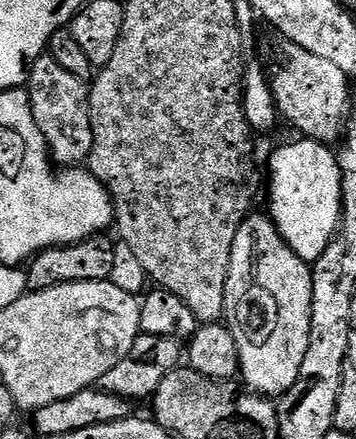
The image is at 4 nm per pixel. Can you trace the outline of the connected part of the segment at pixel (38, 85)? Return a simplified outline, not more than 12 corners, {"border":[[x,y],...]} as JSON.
{"border":[[29,66],[29,109],[57,166],[91,154],[86,81]]}

